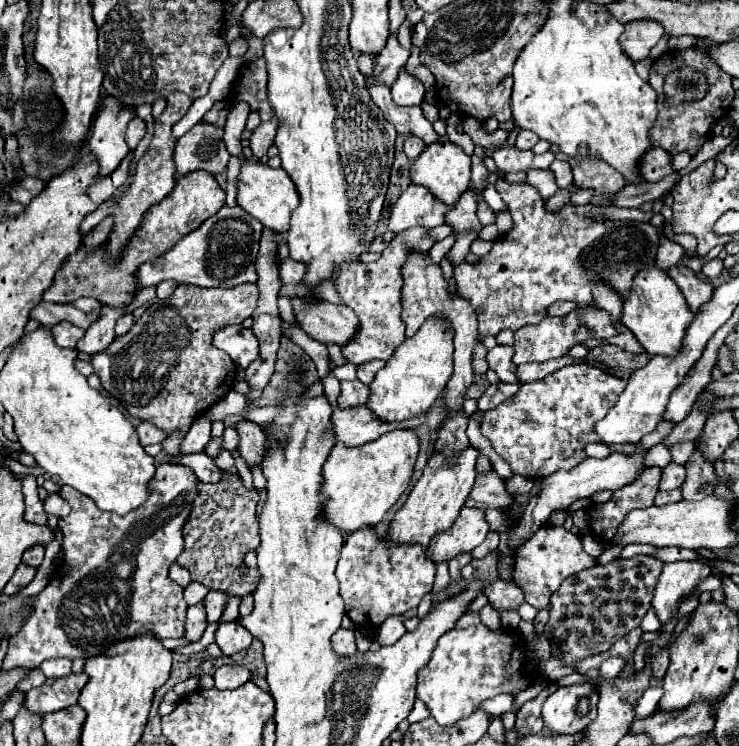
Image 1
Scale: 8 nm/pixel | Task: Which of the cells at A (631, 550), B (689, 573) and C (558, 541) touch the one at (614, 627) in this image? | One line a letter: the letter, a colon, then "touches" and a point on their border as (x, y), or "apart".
A: touches (635, 555)
B: touches (656, 584)
C: touches (569, 577)

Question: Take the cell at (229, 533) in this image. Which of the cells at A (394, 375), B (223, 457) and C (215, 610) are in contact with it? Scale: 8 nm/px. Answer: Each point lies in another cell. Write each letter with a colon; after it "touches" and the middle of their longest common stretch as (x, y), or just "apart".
A: apart
B: touches (228, 471)
C: touches (220, 590)

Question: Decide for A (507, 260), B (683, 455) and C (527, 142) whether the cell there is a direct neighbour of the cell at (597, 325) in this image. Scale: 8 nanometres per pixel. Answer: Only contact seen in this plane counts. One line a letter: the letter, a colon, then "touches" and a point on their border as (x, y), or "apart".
A: touches (531, 325)
B: apart
C: apart

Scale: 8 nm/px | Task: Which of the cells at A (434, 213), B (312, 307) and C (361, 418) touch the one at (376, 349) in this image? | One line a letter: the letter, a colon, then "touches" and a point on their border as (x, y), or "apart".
A: touches (414, 226)
B: touches (357, 324)
C: apart

